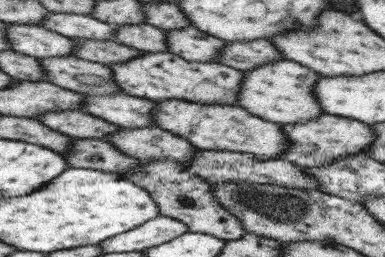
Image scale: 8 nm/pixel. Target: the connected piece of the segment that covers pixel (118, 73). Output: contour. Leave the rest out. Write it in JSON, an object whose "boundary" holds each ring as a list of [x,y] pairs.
{"boundary":[[[144,52],[127,62],[105,64],[112,72],[113,84],[119,93],[159,102],[177,99],[197,104],[237,105],[237,93],[241,87],[243,73],[233,67],[217,62],[191,62],[176,54],[165,52]]]}

